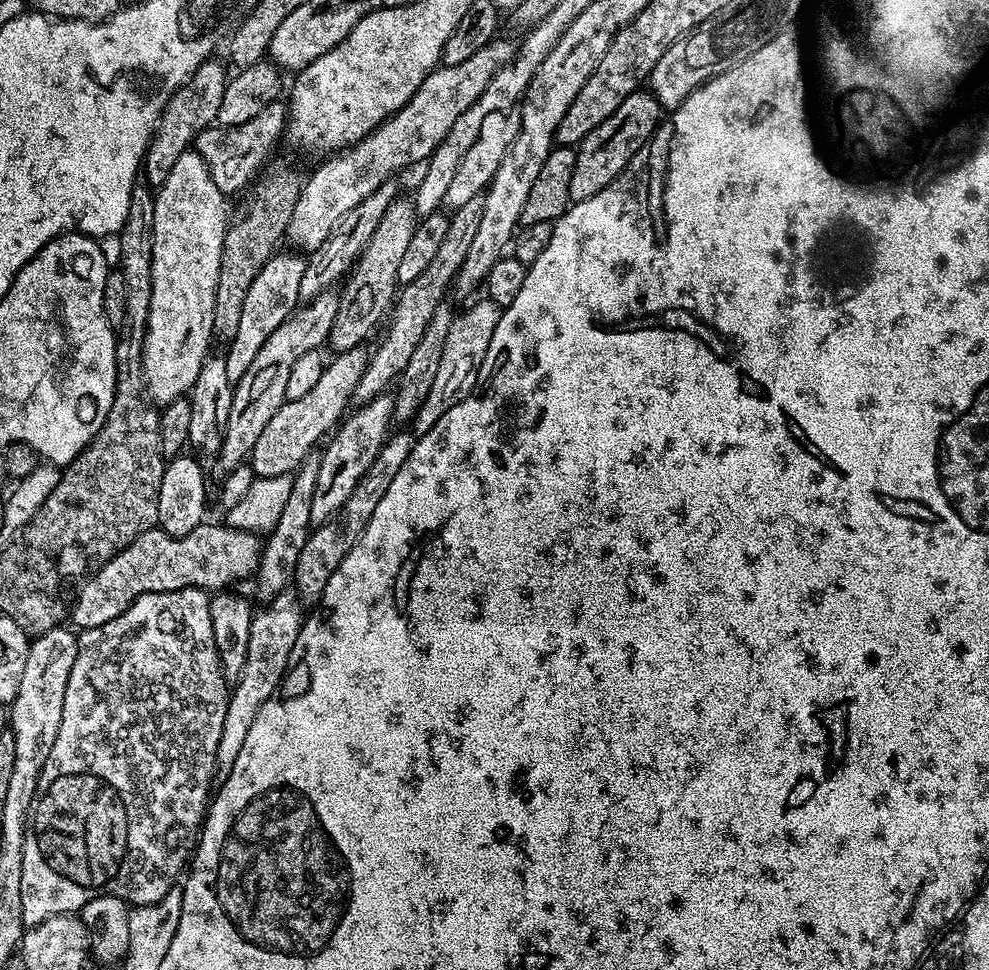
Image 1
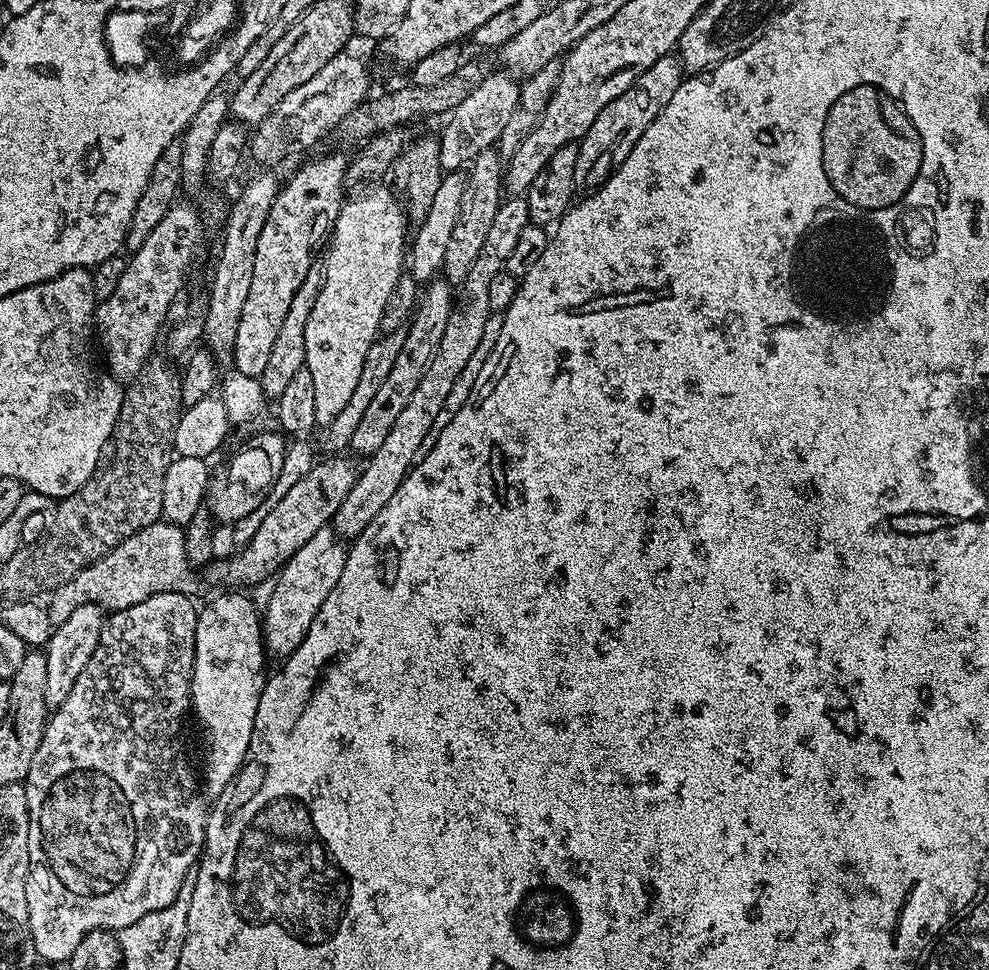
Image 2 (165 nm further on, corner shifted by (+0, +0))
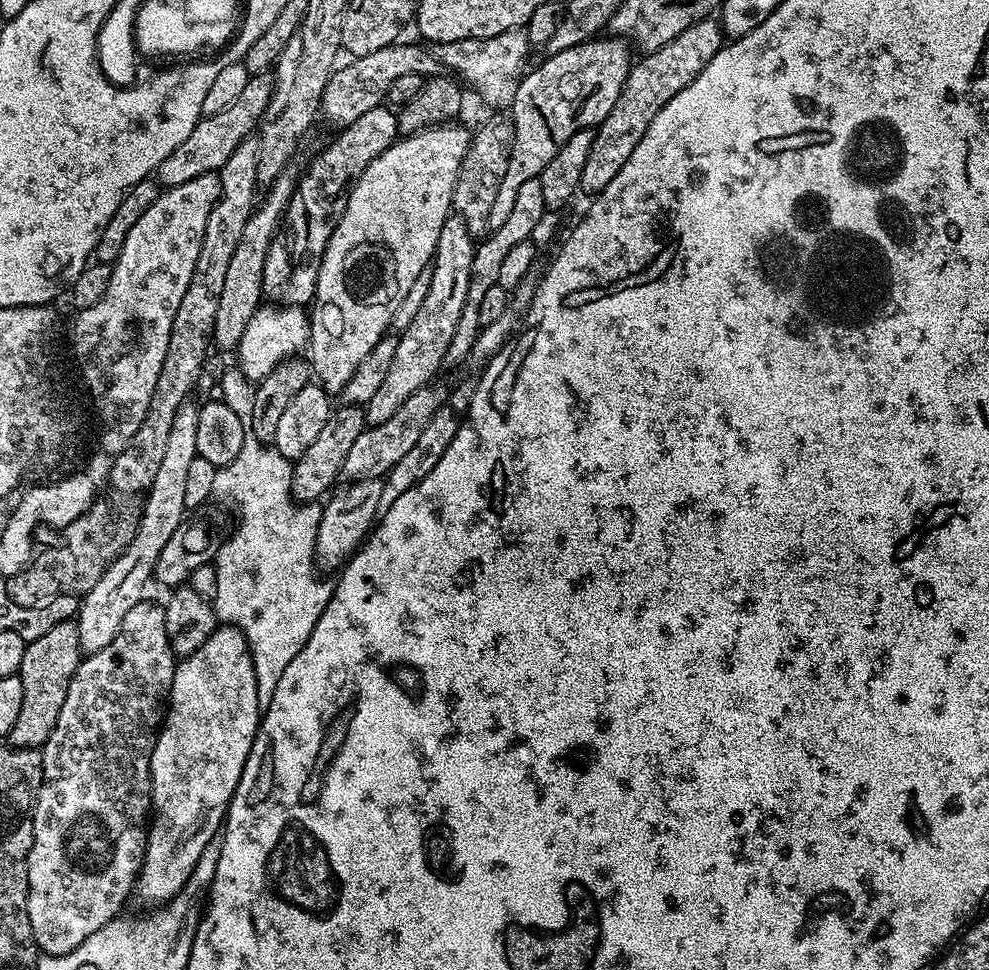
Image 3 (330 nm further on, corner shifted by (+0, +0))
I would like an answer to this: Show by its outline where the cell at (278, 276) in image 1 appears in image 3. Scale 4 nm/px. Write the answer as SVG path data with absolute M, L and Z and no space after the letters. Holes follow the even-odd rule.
M388 106L366 110L362 118L354 118L354 122L335 134L336 138L313 158L304 177L301 175L297 179L296 189L284 212L280 230L266 254L263 295L268 300L272 299L269 301L279 302L284 306L311 305L312 297L316 294L318 270L322 266L324 251L330 242L330 234L334 234L346 210L352 188L366 166L370 166L370 162L374 162L378 154L385 152L398 139L396 112Z

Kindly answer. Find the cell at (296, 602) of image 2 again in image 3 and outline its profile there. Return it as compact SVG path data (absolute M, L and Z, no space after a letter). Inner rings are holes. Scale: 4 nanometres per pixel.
M383 479L357 480L344 487L348 488L329 495L323 505L324 513L316 539L316 559L323 567L325 564L328 568L339 569L361 547L377 523L378 513L385 503Z

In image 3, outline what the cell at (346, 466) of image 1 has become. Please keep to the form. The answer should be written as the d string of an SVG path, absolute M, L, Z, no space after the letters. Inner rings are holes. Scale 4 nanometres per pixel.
M449 214L442 226L442 234L438 234L436 255L430 265L432 277L430 290L426 290L426 298L422 302L422 310L418 310L414 322L399 333L394 350L394 362L390 362L390 371L386 374L386 382L378 386L374 398L366 405L366 420L369 425L386 422L386 418L394 418L398 414L398 406L414 394L414 390L426 388L437 379L436 371L444 364L444 355L450 346L450 338L454 338L454 329L458 327L458 318L462 318L462 306L466 306L466 290L470 290L470 262L474 262L477 241L466 230L466 222L455 214Z

